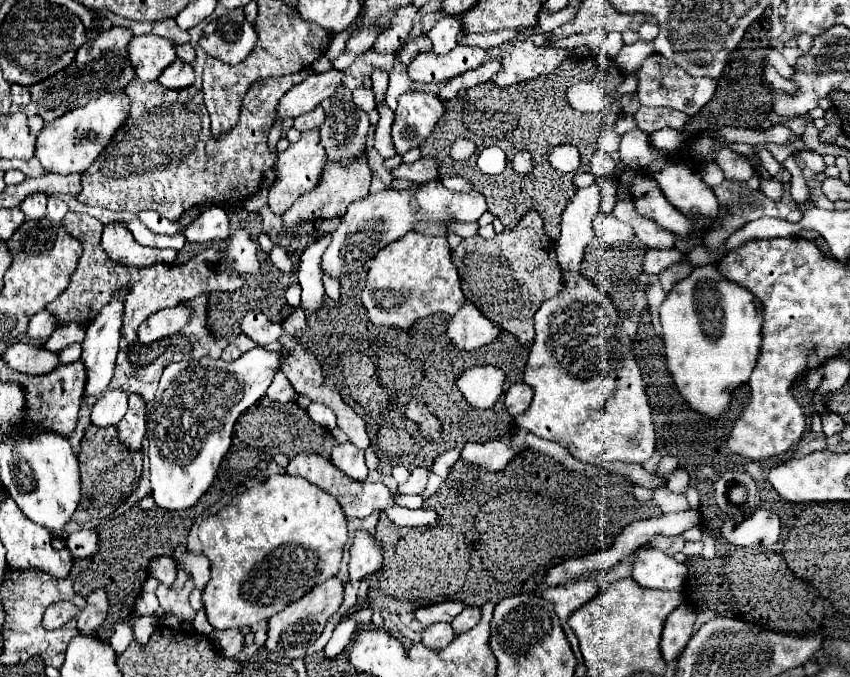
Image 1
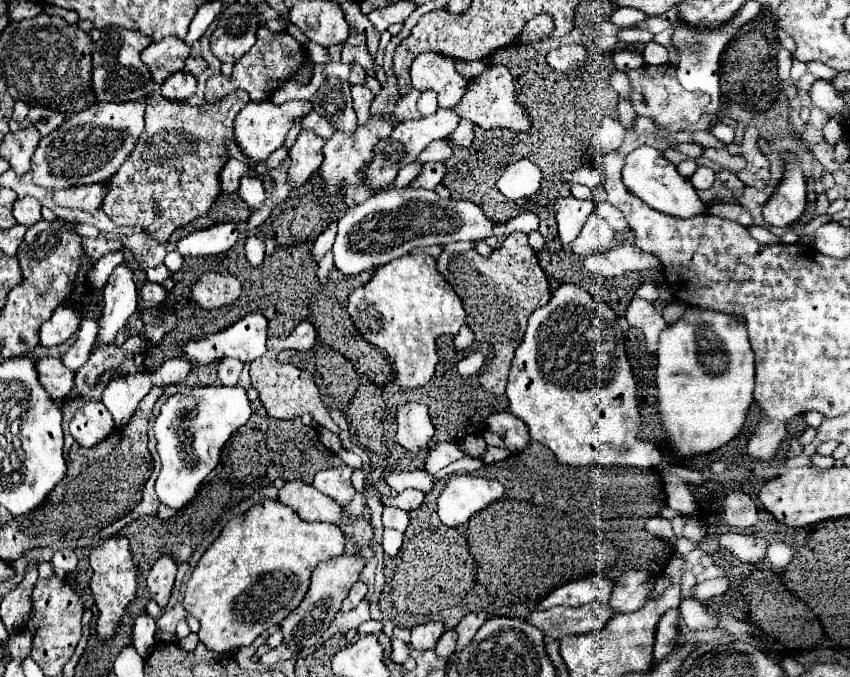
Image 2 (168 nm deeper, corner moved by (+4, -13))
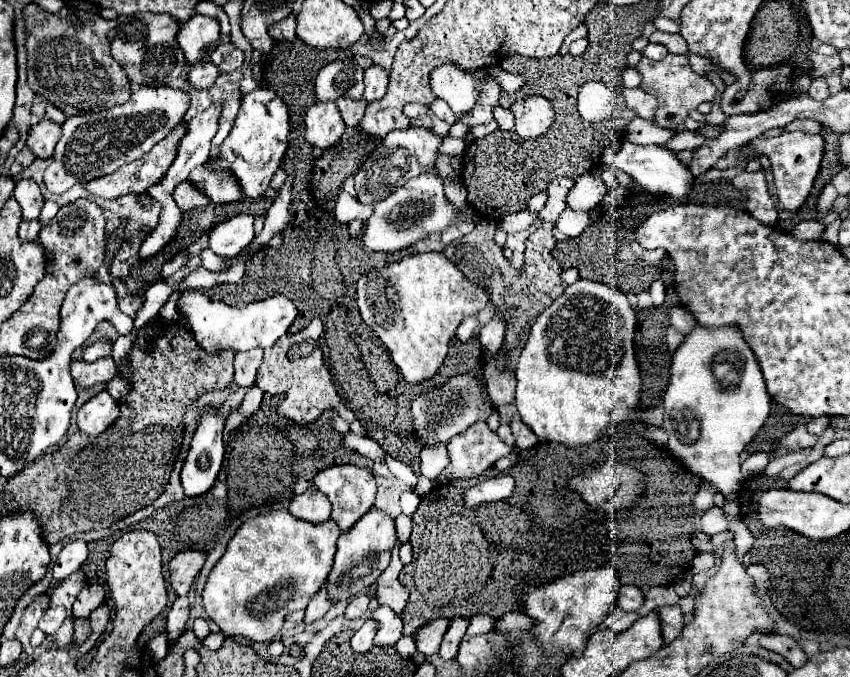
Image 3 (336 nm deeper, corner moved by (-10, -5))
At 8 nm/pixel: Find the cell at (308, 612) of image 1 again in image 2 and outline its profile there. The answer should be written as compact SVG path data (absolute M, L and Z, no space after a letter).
M344 554L342 558L334 558L334 562L326 562L326 564L318 566L318 570L314 570L310 590L308 590L306 598L302 600L298 610L294 610L294 614L286 616L280 622L280 632L284 636L284 646L286 648L290 648L294 652L302 652L304 648L316 644L316 640L326 632L328 624L332 622L336 612L340 610L342 600L350 592L352 584L358 580L362 566L364 566L364 562L358 556Z

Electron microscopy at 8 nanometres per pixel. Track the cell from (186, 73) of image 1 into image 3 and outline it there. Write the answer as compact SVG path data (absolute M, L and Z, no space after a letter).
M198 62L192 66L190 74L188 74L188 80L192 84L192 88L210 88L218 78L218 68L212 64L212 62Z

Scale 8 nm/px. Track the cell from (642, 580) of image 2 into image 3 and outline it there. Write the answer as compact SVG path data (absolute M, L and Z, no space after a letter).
M622 586L618 592L618 598L616 598L616 604L626 612L638 610L642 606L642 602L644 602L644 594L636 586Z

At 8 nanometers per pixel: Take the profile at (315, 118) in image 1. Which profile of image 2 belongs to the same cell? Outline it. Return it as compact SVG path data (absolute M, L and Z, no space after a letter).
M310 112L308 116L302 118L302 130L312 130L318 136L322 136L324 140L334 134L334 128L330 126L330 122L324 116L318 116L316 112Z

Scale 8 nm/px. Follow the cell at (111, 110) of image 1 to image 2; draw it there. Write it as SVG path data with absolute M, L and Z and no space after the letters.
M134 100L134 102L102 102L96 106L90 106L88 110L82 110L80 114L72 114L70 118L66 118L62 122L60 128L56 128L48 136L40 138L36 152L30 160L34 182L42 188L48 188L48 190L74 188L74 186L104 182L128 158L130 150L134 148L134 142L138 140L138 134L142 132L142 126L144 126L144 102L140 102L140 100Z

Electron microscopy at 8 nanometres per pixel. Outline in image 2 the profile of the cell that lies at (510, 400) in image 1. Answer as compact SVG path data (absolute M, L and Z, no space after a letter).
M508 410L492 414L488 418L488 428L486 428L486 431L498 432L506 440L506 448L510 452L520 452L530 442L528 426L518 416L510 414Z

